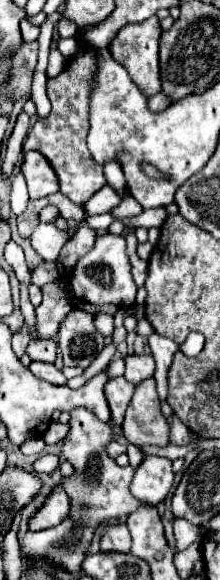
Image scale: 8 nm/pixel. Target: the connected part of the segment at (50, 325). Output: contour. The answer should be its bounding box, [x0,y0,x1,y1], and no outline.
[36,282,72,339]

